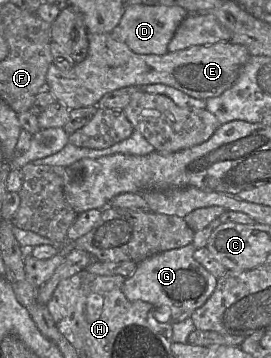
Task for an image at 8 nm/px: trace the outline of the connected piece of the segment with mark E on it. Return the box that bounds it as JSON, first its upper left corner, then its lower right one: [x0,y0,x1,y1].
[46,33,250,108]

